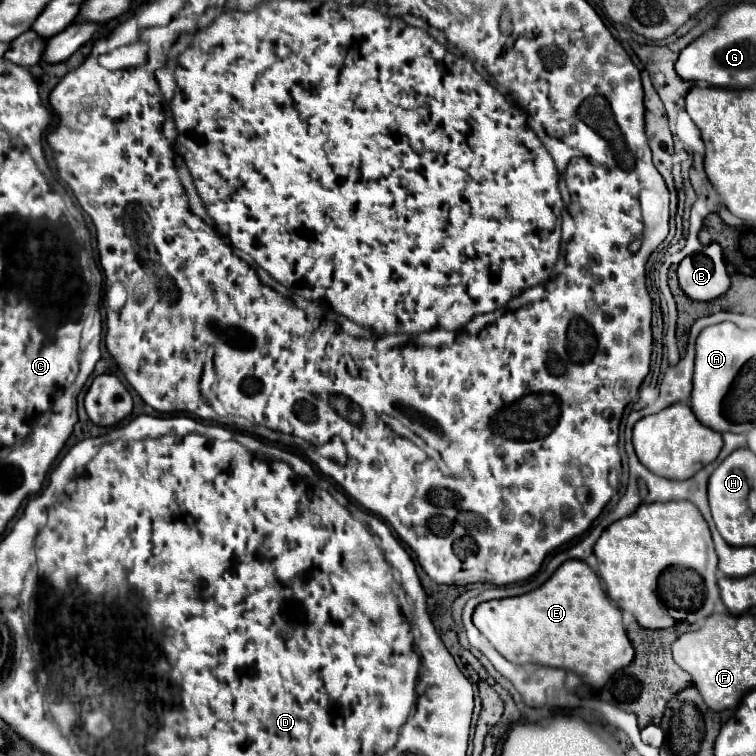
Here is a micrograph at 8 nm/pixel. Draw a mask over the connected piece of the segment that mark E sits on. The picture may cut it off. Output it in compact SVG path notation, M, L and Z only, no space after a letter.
M578 559L562 563L542 587L530 593L478 605L472 619L478 631L508 661L574 671L592 687L602 687L610 675L634 657L622 625L622 611L608 599L598 575Z

